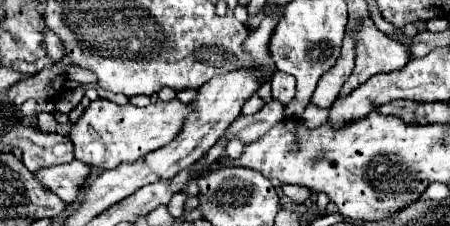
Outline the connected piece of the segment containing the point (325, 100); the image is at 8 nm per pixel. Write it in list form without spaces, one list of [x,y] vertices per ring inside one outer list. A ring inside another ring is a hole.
[[[350,34],[344,36],[344,46],[342,46],[342,56],[336,62],[334,68],[330,68],[318,82],[310,104],[318,108],[330,108],[334,100],[340,94],[342,84],[348,80],[350,72],[354,70],[354,40]]]

